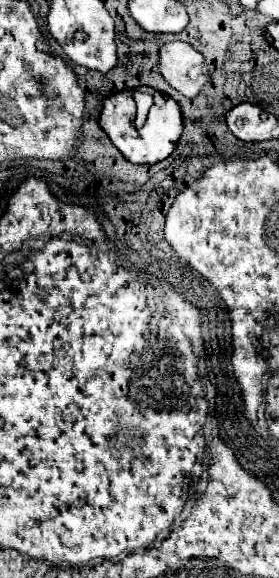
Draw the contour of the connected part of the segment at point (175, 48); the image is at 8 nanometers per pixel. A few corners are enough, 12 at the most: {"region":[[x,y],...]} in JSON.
{"region":[[188,43],[158,51],[160,75],[184,97],[196,97],[204,57]]}

